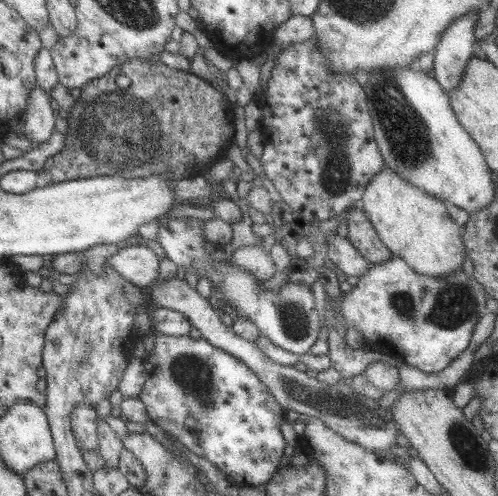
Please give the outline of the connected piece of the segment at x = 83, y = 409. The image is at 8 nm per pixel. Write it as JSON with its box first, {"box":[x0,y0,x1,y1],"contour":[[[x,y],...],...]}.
{"box":[72,403,98,451],"contour":[[[91,403],[75,405],[72,414],[72,430],[81,449],[98,451],[98,439],[96,434],[97,415]]]}

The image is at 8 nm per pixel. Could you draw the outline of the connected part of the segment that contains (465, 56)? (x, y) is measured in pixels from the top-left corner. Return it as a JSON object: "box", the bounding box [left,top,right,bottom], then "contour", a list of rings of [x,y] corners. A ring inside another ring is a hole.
{"box":[433,11,482,94],"contour":[[[473,11],[451,21],[435,45],[433,76],[446,94],[461,81],[464,66],[473,55],[473,42],[477,41],[473,26],[482,13]]]}

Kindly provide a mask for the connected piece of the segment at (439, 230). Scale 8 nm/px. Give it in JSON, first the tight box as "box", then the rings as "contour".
{"box":[360,164,465,277],"contour":[[[383,164],[365,185],[360,209],[366,214],[383,246],[389,249],[392,256],[407,262],[415,273],[443,277],[461,269],[465,256],[461,226],[450,219],[447,203],[403,181],[387,165]]]}

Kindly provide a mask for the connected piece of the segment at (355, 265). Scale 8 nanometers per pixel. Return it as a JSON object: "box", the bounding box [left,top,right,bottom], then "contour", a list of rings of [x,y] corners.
{"box":[327,232,369,277],"contour":[[[336,232],[327,237],[327,258],[346,276],[360,277],[369,267],[369,263],[346,237],[341,237]]]}

